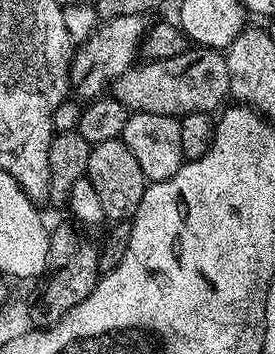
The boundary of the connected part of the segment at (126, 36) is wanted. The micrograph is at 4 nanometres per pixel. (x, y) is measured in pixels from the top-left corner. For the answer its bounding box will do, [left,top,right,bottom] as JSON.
[70,16,148,101]

